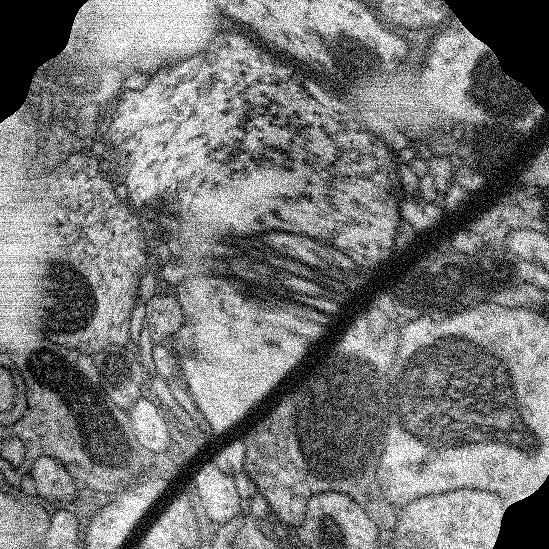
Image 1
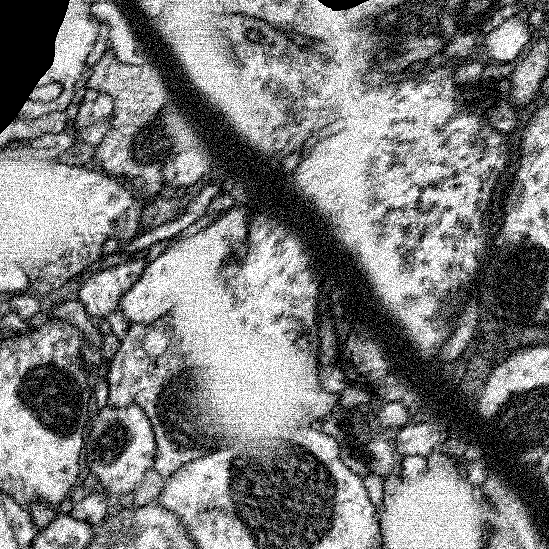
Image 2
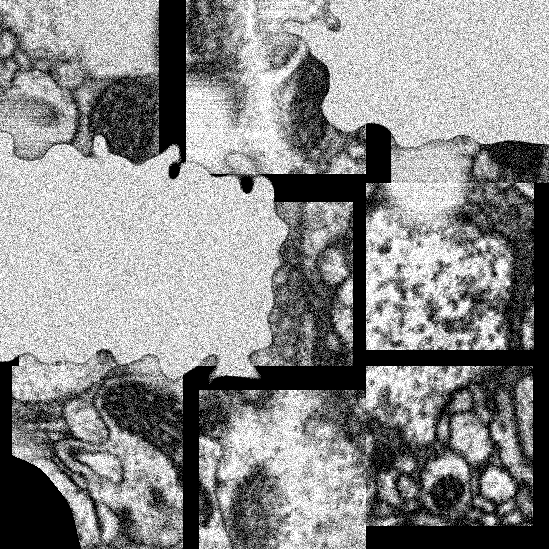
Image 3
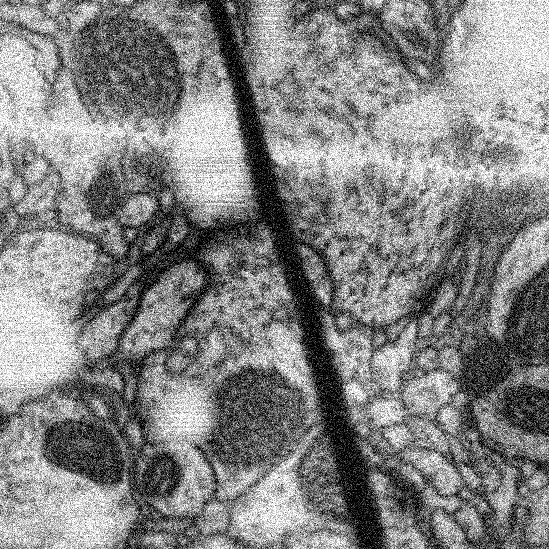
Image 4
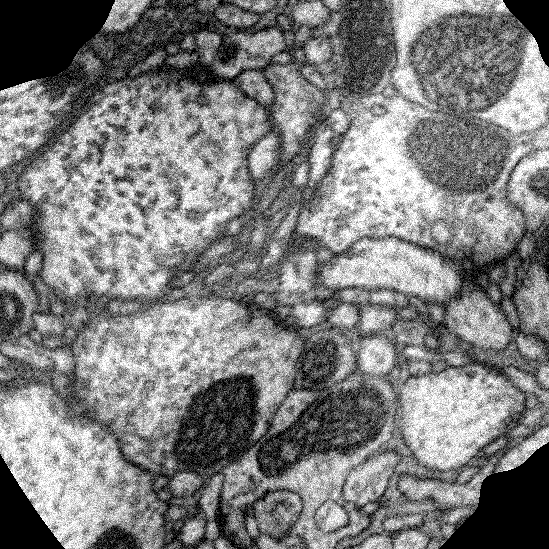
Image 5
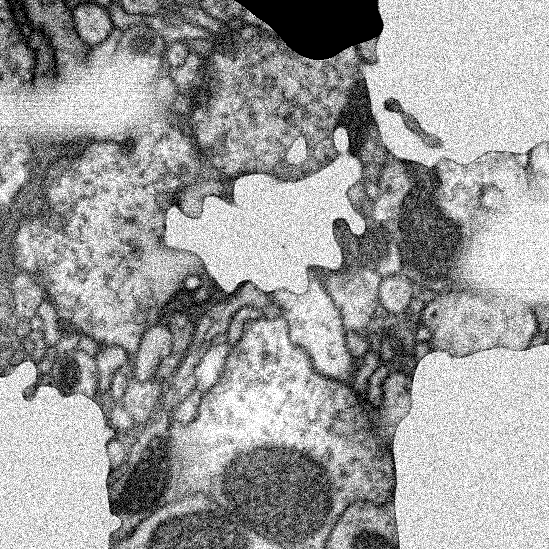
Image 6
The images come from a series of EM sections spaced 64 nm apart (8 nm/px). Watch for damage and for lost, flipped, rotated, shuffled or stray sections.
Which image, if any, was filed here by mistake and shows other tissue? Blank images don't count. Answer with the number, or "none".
none

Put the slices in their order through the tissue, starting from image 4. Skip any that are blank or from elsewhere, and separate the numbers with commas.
4, 2, 1, 5, 3, 6

